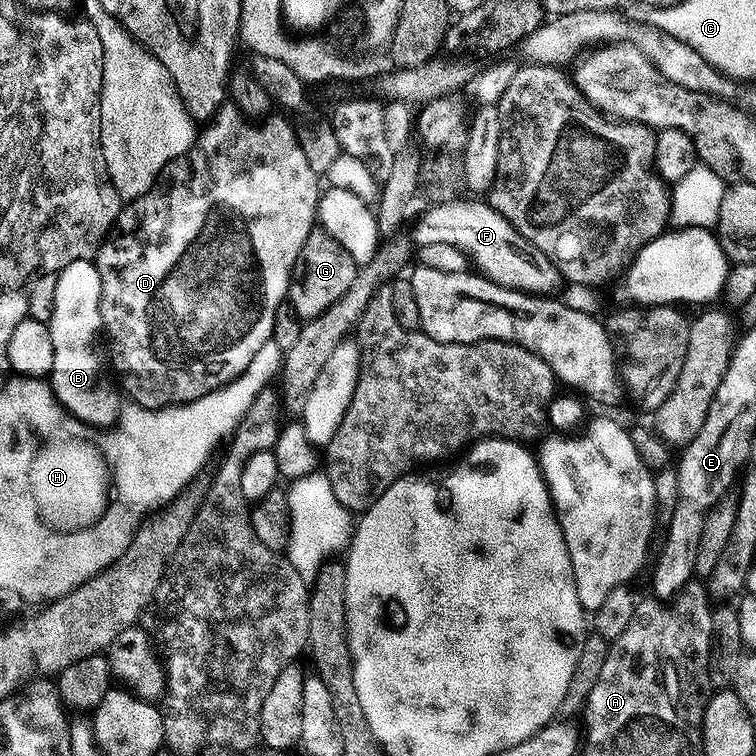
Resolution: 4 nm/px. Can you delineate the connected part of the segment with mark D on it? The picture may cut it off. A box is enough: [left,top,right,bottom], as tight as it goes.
[94,104,322,408]

